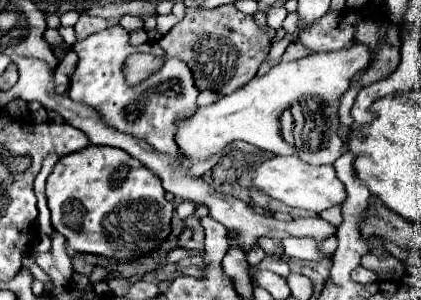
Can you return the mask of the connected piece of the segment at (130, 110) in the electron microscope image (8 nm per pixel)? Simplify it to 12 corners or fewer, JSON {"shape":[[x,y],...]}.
{"shape":[[119,24],[75,42],[69,96],[175,160],[173,122],[199,94],[187,64],[129,86],[133,52]]}

